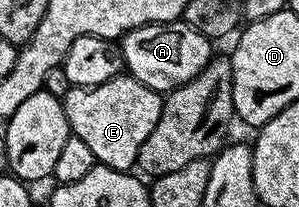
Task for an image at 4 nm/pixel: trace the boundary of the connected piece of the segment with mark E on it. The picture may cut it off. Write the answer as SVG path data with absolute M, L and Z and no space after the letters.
M122 74L94 88L70 87L63 103L70 133L83 138L94 161L127 172L136 165L139 150L143 142L147 142L147 134L151 134L155 122L159 122L163 96L143 86L143 82L134 76Z

